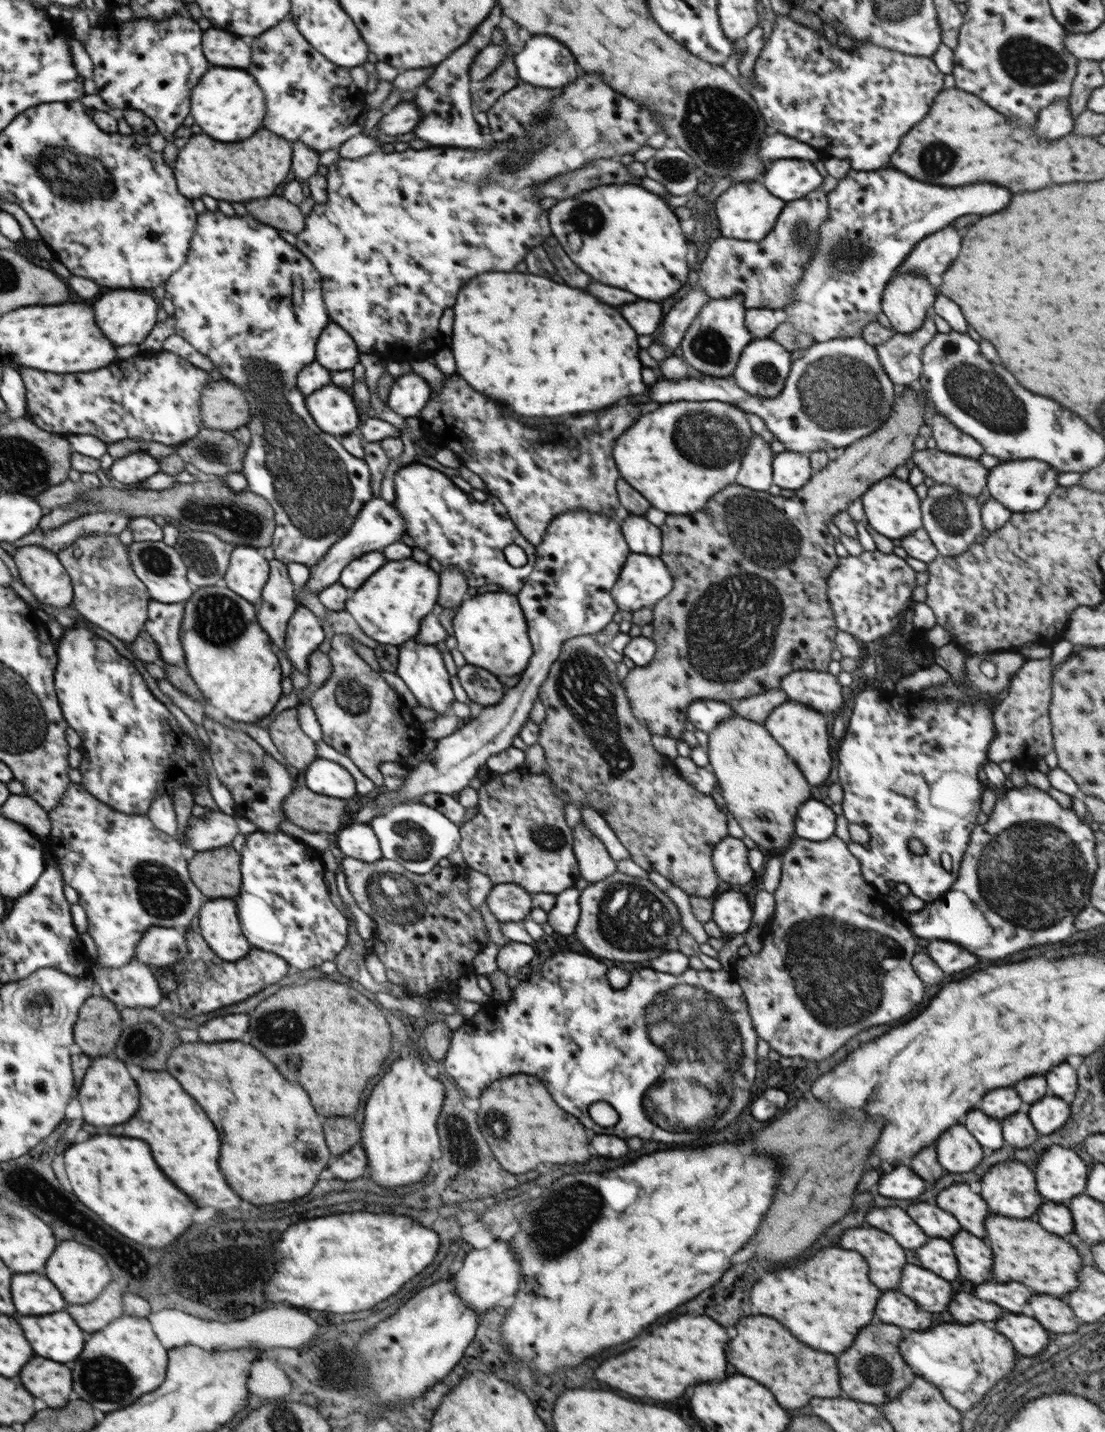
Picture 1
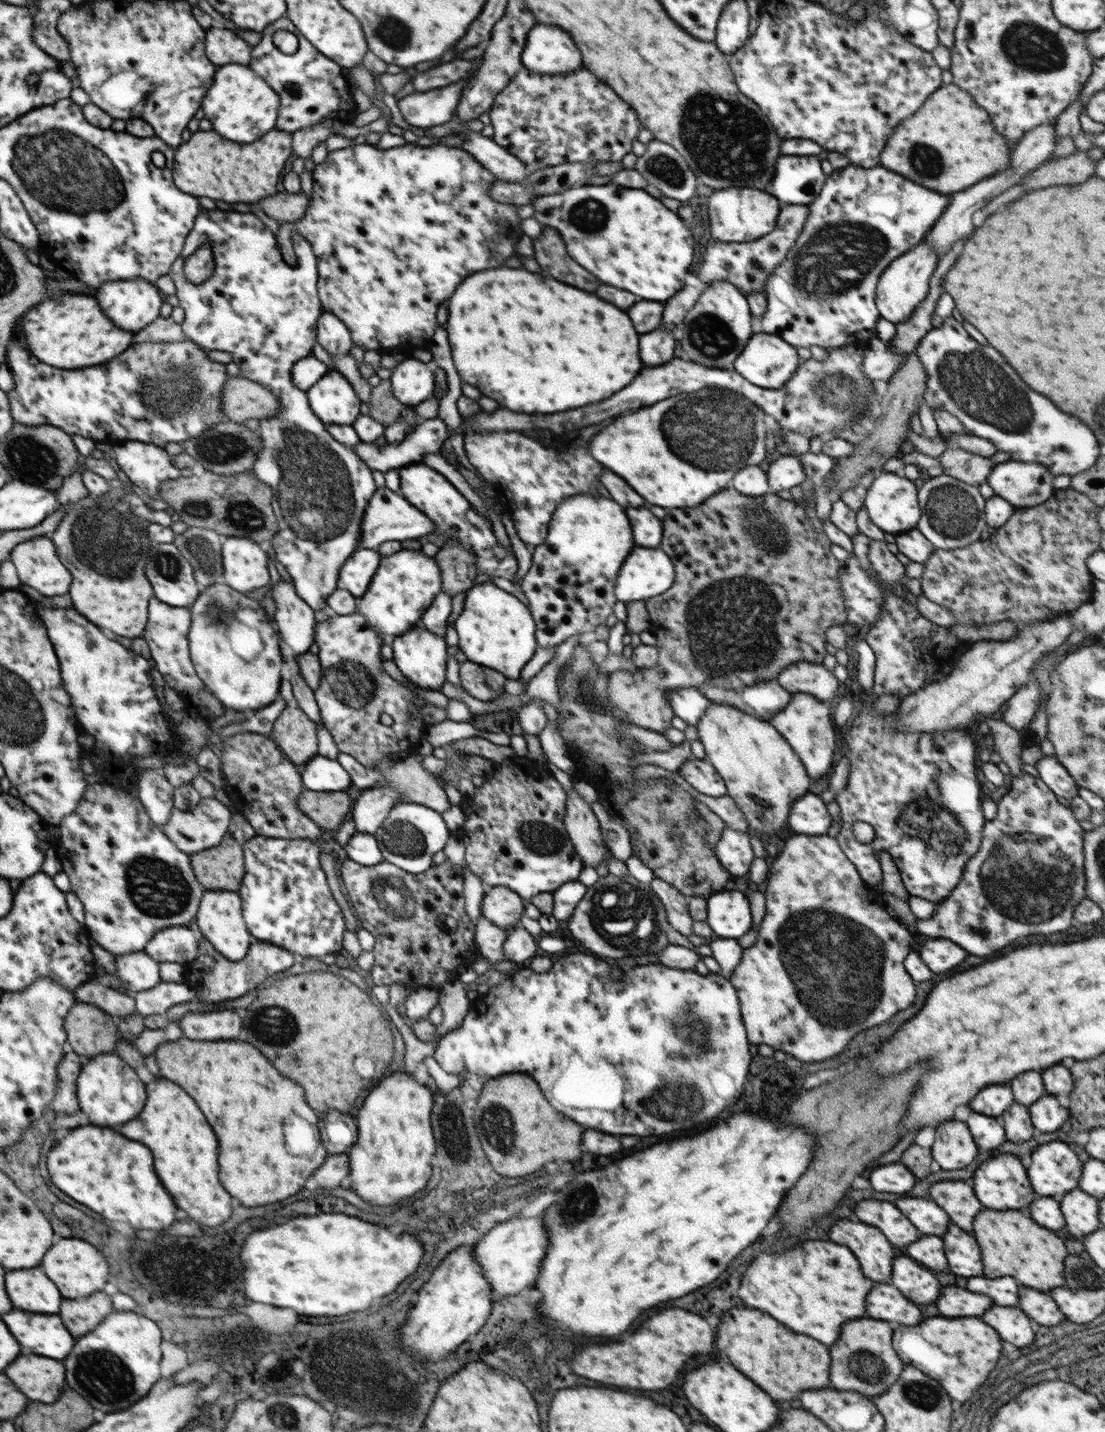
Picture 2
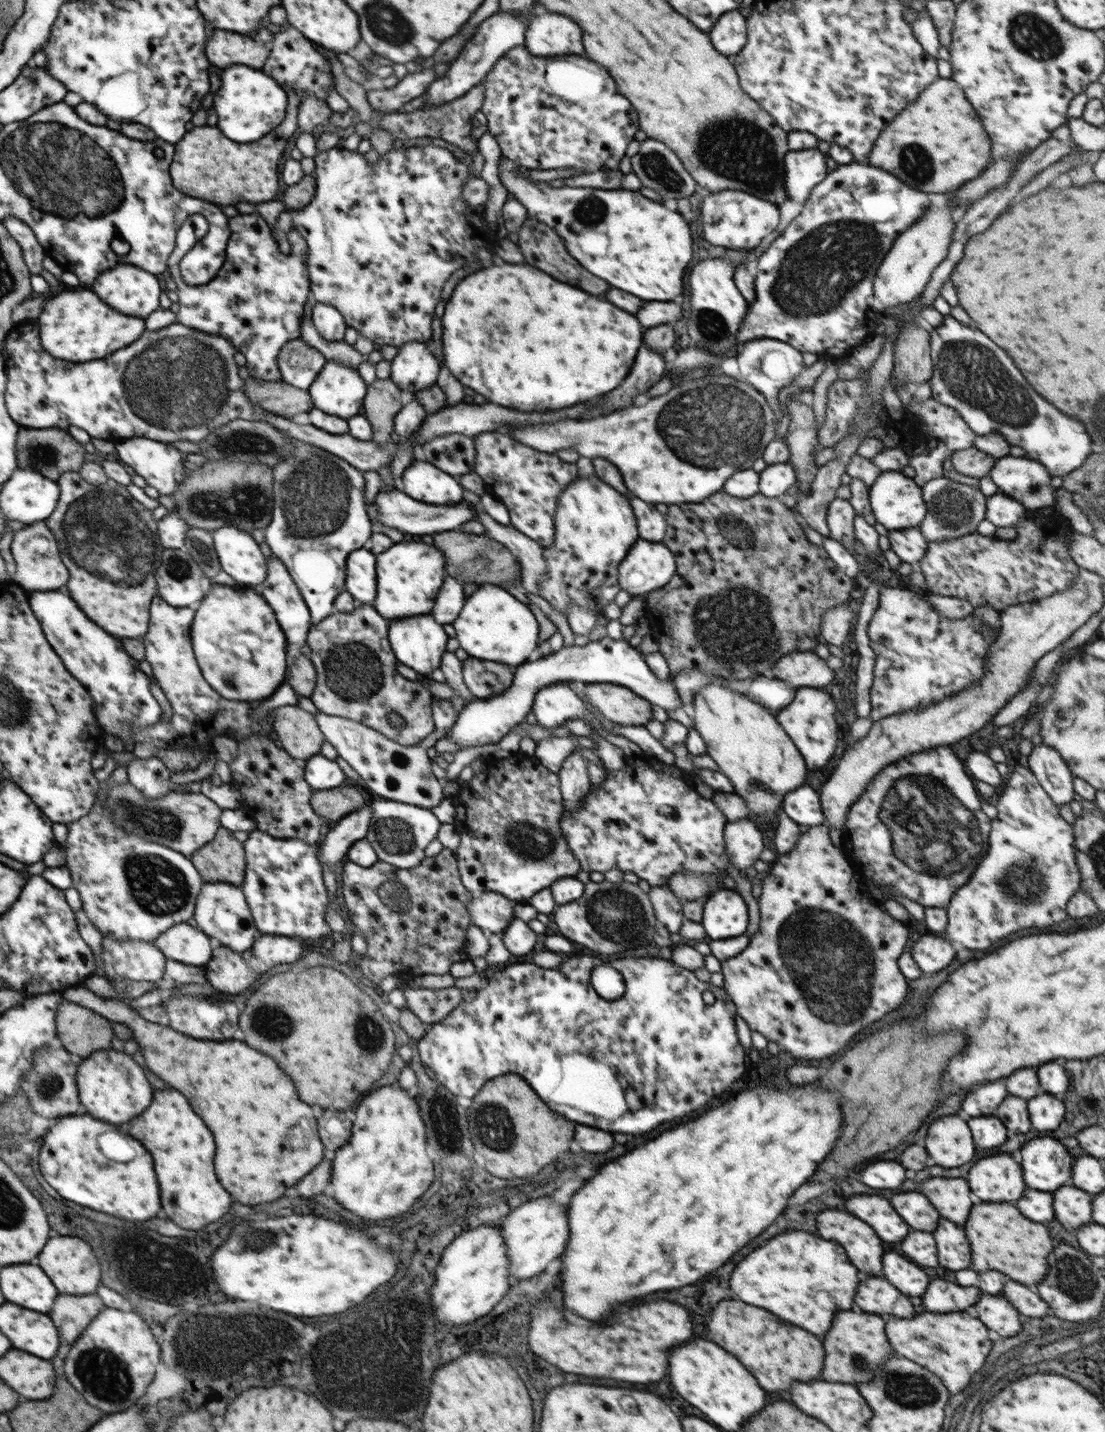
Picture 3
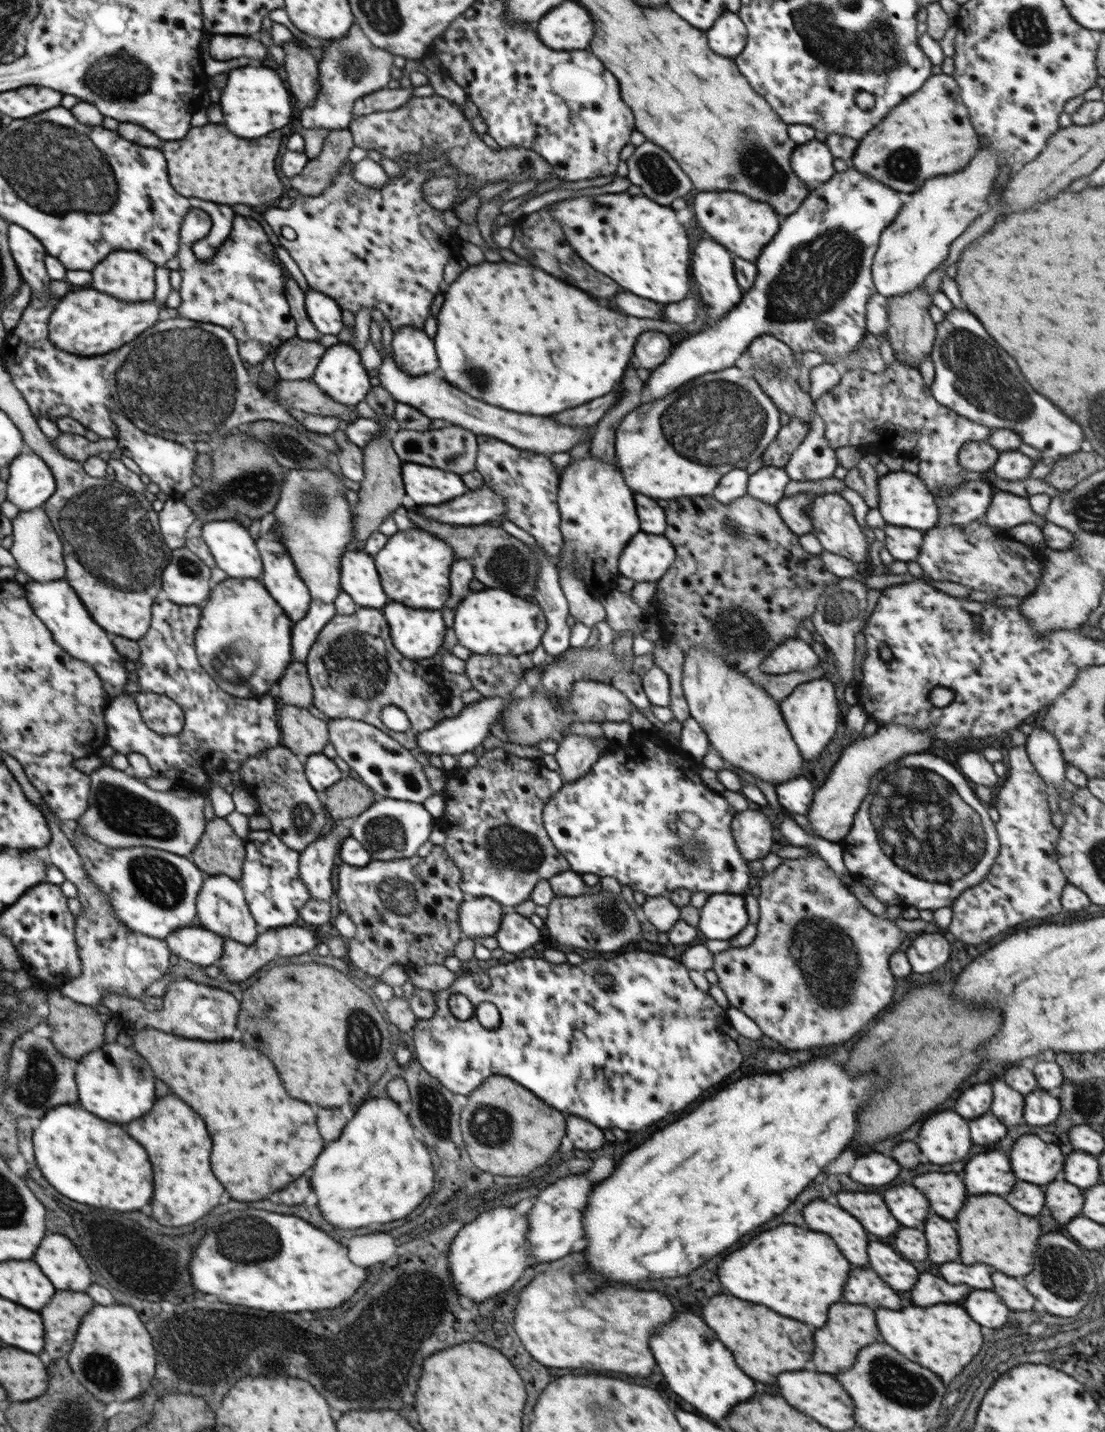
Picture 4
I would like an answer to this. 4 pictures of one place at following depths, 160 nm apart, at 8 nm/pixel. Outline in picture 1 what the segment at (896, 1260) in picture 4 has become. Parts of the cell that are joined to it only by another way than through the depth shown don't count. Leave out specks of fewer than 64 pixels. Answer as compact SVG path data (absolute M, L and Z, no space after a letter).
M906 1264L900 1290L914 1298L914 1302L926 1312L946 1312L952 1300L952 1286L948 1280L914 1264Z

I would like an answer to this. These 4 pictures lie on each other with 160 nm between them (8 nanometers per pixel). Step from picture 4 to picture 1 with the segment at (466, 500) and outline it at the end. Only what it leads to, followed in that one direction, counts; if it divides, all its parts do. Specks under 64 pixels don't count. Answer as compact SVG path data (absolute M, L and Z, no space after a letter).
M381 496L373 497L356 515L346 536L332 544L323 560L318 561L311 568L305 589L310 594L318 595L331 584L339 582L341 572L348 566L349 562L360 558L360 554L374 551L382 553L386 546L400 540L402 534L406 533L404 530L405 520L402 520L402 515L400 515L400 511L396 509L394 503L386 502Z

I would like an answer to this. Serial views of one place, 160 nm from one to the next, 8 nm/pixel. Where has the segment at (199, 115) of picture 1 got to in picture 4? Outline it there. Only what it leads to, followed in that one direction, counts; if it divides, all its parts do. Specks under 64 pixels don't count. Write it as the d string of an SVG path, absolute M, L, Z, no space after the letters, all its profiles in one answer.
M268 63L266 68L236 68L228 74L228 84L222 88L222 114L224 126L240 138L260 138L272 130L284 128L292 118L292 96L284 86L282 78L270 70L274 66Z

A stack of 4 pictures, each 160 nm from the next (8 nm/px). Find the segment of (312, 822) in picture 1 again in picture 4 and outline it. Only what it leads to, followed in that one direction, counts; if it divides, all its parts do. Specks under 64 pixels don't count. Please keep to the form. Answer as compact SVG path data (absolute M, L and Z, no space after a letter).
M345 774L322 797L323 807L334 821L350 821L362 814L373 802L374 792L364 783Z

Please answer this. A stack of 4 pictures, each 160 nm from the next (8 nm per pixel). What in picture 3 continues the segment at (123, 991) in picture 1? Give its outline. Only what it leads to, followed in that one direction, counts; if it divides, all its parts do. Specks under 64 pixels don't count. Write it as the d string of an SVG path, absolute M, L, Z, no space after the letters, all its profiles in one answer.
M103 935L104 950L101 954L102 966L104 967L104 977L108 980L121 978L128 981L137 982L158 982L165 972L166 957L164 953L153 942L136 940L119 940Z

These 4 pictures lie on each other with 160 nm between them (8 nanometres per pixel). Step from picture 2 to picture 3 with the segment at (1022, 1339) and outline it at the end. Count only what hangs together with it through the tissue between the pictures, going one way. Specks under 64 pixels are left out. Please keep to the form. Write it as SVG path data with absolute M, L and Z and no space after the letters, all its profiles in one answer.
M982 1296L976 1304L978 1318L1002 1338L1016 1336L1022 1330L1020 1312L1002 1296Z

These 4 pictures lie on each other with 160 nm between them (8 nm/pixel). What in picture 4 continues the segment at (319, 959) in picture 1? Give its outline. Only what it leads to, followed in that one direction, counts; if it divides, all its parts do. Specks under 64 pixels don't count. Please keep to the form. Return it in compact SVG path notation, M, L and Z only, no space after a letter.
M250 830L245 842L240 886L245 894L248 908L261 931L279 929L281 926L296 925L300 920L300 908L311 899L299 873L300 853L288 848L270 830Z

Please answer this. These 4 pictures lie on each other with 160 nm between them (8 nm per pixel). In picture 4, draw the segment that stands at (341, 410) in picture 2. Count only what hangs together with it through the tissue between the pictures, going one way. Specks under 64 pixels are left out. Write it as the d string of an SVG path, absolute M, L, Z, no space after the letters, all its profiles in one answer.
M340 342L325 350L314 372L313 381L336 402L356 407L359 402L365 400L371 389L372 384L368 373L360 360L360 352L351 344Z

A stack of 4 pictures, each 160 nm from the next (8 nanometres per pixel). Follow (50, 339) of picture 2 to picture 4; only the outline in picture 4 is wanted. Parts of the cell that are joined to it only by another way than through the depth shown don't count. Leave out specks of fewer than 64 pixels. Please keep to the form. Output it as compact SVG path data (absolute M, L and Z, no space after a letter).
M80 290L67 293L52 312L48 321L51 343L64 352L78 356L96 356L116 350L128 342L132 342L138 334L154 326L162 319L161 310L152 302L120 302L108 294L100 294L98 290Z

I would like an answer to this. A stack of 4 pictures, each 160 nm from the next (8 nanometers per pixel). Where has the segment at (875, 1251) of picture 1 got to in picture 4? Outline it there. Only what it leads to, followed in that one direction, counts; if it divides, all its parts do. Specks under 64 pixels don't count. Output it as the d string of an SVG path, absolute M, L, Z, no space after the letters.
M814 1200L804 1208L804 1220L810 1230L824 1232L838 1244L848 1262L856 1266L868 1264L868 1234L862 1224L846 1210L824 1200Z

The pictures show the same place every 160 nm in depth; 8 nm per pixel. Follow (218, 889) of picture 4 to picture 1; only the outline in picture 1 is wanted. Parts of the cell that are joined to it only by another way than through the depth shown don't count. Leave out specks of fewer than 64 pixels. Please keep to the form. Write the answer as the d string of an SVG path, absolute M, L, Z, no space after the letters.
M212 898L202 904L197 914L202 938L216 956L228 962L244 958L252 949L242 934L238 914L234 916L234 910L234 898Z

